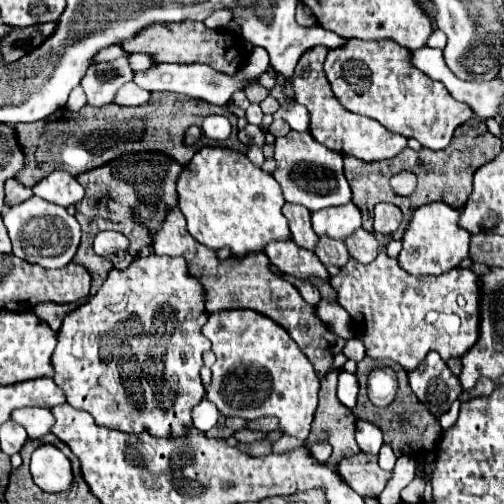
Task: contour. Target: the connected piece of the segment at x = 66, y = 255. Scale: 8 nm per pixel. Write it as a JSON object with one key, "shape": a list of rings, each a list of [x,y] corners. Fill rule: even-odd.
{"shape":[[[29,197],[27,201],[11,207],[9,213],[3,215],[3,221],[13,243],[13,255],[29,263],[37,263],[47,269],[59,269],[73,259],[79,247],[81,227],[77,219],[69,215],[65,207],[49,203],[41,197]]]}

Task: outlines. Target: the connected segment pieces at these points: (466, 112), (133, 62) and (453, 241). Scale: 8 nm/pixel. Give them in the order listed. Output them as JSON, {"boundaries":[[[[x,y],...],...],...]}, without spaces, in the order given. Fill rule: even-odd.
{"boundaries":[[[[345,39],[343,47],[329,49],[329,55],[325,59],[325,75],[333,87],[333,93],[337,95],[337,99],[345,109],[377,119],[389,131],[405,137],[413,137],[427,149],[445,149],[453,137],[453,131],[461,123],[473,117],[471,107],[467,103],[453,99],[453,95],[449,95],[443,83],[429,79],[423,71],[417,71],[413,65],[409,65],[409,49],[389,39],[381,39],[381,41]]],[[[137,53],[130,55],[129,63],[134,71],[141,71],[141,69],[147,69],[149,65],[153,65],[153,59],[149,55]]],[[[443,201],[427,203],[415,209],[413,219],[403,235],[403,249],[399,253],[399,263],[405,271],[415,277],[421,275],[441,275],[461,265],[469,257],[471,235],[459,225],[461,209],[455,209]]]]}

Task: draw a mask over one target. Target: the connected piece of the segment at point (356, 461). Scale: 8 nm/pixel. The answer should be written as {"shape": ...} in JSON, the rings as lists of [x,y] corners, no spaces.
{"shape":[[[359,453],[355,457],[343,459],[339,463],[339,471],[343,475],[343,481],[353,483],[353,489],[361,495],[379,495],[387,483],[387,479],[391,477],[389,471],[383,471],[377,465],[377,457],[375,455],[367,455],[367,453]]]}

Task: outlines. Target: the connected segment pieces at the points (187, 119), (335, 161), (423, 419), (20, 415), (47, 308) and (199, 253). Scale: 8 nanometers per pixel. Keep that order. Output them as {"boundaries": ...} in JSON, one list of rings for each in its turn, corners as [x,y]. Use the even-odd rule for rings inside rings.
{"boundaries":[[[[153,93],[153,99],[139,107],[121,107],[117,103],[111,103],[99,111],[91,107],[83,107],[79,113],[71,111],[57,111],[49,121],[39,123],[23,123],[15,125],[15,131],[19,135],[19,143],[25,149],[25,169],[17,173],[17,181],[25,187],[33,187],[41,177],[47,177],[55,169],[65,169],[71,175],[77,175],[81,169],[71,167],[63,161],[63,149],[85,149],[87,151],[87,167],[101,167],[103,163],[135,151],[163,151],[177,159],[181,165],[187,165],[191,157],[203,147],[203,143],[185,145],[185,133],[191,125],[199,125],[207,115],[211,113],[223,113],[231,119],[235,125],[237,117],[223,107],[207,105],[199,99],[183,99],[173,93]]],[[[289,131],[285,137],[279,137],[275,141],[275,161],[277,169],[273,177],[281,185],[285,201],[305,205],[309,211],[345,205],[351,201],[351,189],[343,175],[343,157],[317,143],[309,131]]],[[[365,357],[361,363],[357,363],[357,381],[359,381],[359,395],[357,395],[357,405],[353,409],[353,415],[355,419],[359,421],[369,421],[373,425],[377,425],[383,433],[383,443],[391,445],[395,455],[401,457],[401,455],[411,455],[411,457],[417,457],[421,455],[423,451],[431,451],[435,445],[437,445],[437,439],[441,435],[441,427],[439,427],[439,421],[427,411],[427,407],[423,403],[419,403],[419,399],[413,395],[411,387],[407,387],[407,371],[395,363],[395,373],[397,373],[397,379],[399,379],[399,389],[397,389],[397,395],[393,399],[391,405],[387,407],[377,407],[369,401],[367,397],[367,389],[365,389],[365,383],[367,383],[367,377],[369,373],[375,369],[375,361],[371,357]]],[[[21,407],[21,409],[15,409],[11,419],[15,423],[19,423],[21,427],[25,427],[29,439],[41,439],[43,435],[51,433],[51,427],[55,423],[53,413],[49,409],[41,409],[41,407]]],[[[81,302],[70,304],[39,303],[39,305],[33,309],[33,313],[35,313],[39,319],[43,319],[45,323],[49,323],[49,327],[51,327],[53,331],[59,331],[65,315],[80,304]]],[[[179,207],[171,209],[161,231],[157,231],[153,249],[157,255],[181,255],[185,257],[191,275],[195,275],[205,293],[207,293],[207,313],[217,313],[225,309],[253,309],[275,323],[279,323],[291,339],[299,345],[299,349],[309,357],[309,361],[315,367],[315,373],[319,379],[323,379],[333,369],[343,369],[347,357],[343,353],[343,347],[347,339],[335,335],[325,321],[321,321],[315,313],[315,305],[309,305],[295,285],[285,281],[281,275],[271,271],[271,263],[265,253],[251,253],[245,259],[229,257],[225,261],[219,261],[215,257],[215,251],[197,243],[185,227],[185,219],[179,211]]]]}

